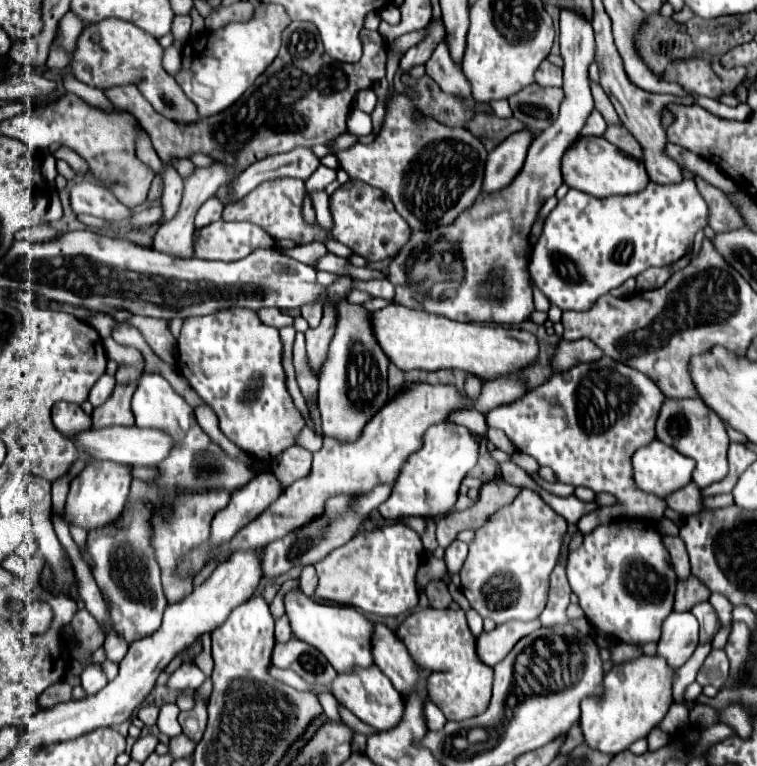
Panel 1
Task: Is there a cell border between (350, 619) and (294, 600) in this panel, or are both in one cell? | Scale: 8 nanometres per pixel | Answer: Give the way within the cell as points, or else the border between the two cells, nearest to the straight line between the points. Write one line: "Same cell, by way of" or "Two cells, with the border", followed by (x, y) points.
Same cell, by way of (297, 611)

